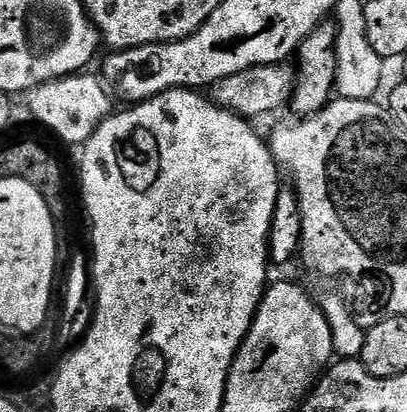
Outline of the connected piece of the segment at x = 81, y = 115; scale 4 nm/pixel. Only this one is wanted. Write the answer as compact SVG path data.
M89 73L68 75L65 79L55 79L40 87L32 88L27 96L32 115L44 127L49 127L64 143L83 145L98 129L98 125L113 114L113 96L109 88L99 78Z

